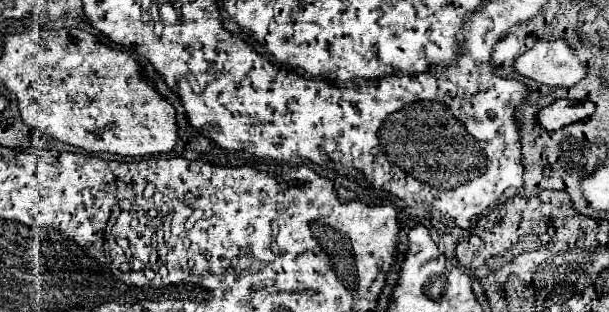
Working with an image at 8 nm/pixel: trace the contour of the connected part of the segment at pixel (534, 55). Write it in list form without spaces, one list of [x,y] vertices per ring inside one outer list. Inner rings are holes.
[[[541,39],[513,65],[521,75],[549,87],[573,87],[587,73],[567,39]]]

